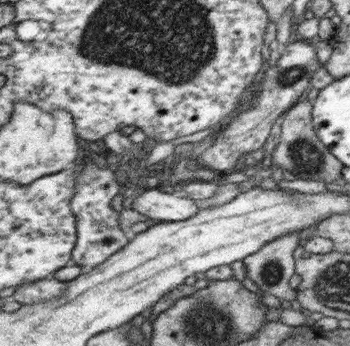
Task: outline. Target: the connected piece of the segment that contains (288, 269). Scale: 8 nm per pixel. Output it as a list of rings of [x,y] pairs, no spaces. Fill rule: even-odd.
[[[296,230],[292,232],[293,234],[271,240],[259,252],[243,258],[244,268],[246,268],[245,276],[257,284],[261,292],[272,294],[285,304],[297,299],[297,291],[290,287],[289,280],[294,275],[294,251],[304,243],[298,239],[300,231]]]

